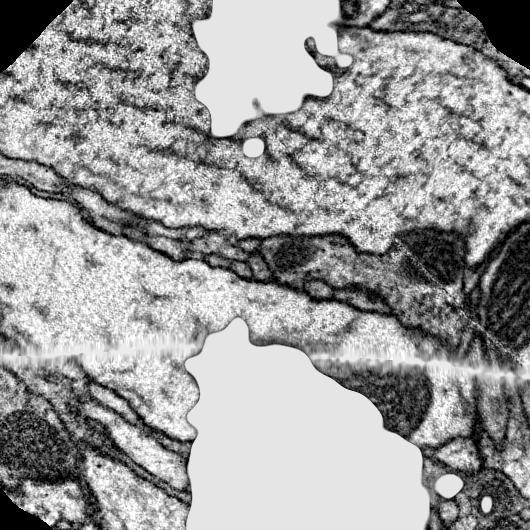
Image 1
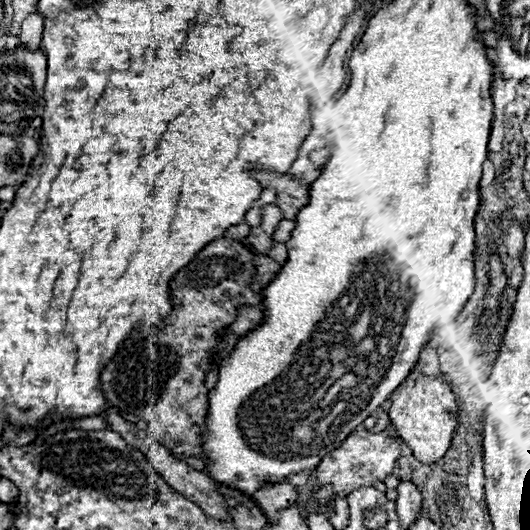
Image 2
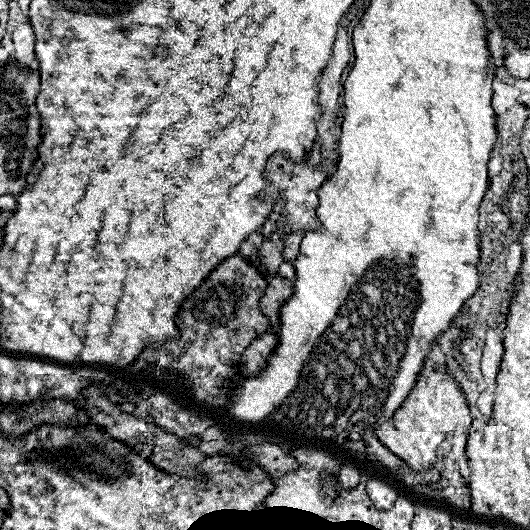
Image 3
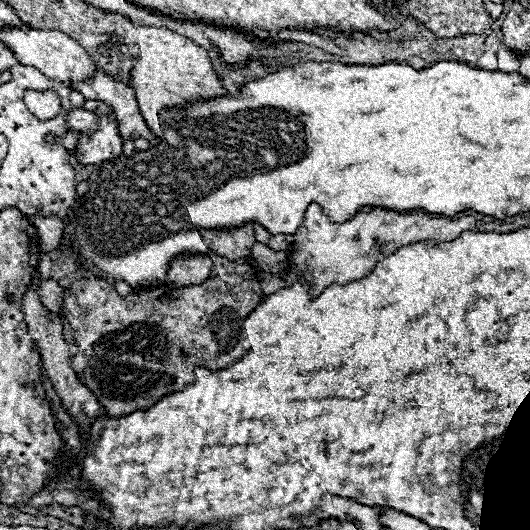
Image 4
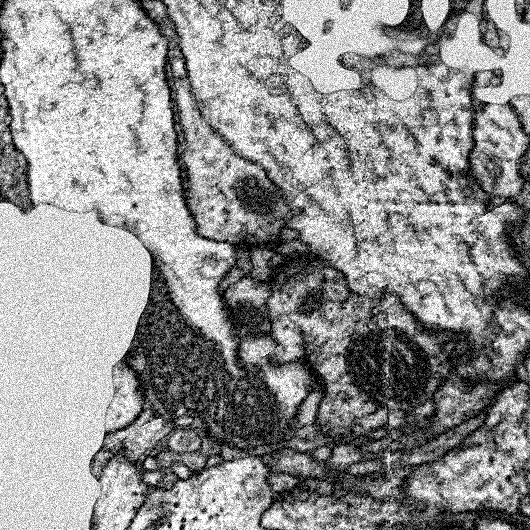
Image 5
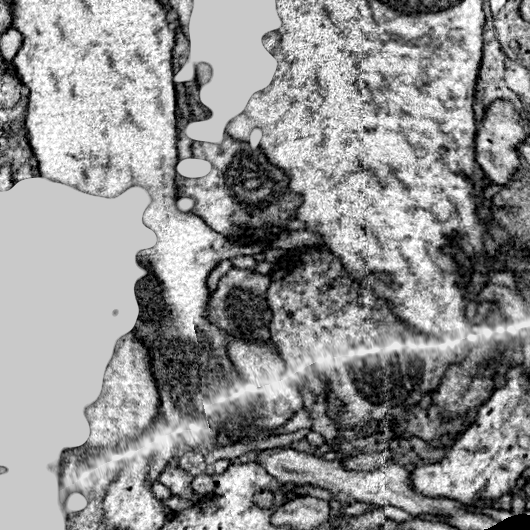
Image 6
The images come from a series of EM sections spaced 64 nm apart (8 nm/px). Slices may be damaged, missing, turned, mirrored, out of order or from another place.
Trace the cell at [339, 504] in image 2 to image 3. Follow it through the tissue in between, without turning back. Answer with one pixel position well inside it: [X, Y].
[348, 477]

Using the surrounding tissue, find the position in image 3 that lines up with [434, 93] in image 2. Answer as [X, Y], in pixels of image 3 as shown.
[433, 93]

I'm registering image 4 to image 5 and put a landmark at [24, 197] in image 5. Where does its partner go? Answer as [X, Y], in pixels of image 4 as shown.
[387, 55]

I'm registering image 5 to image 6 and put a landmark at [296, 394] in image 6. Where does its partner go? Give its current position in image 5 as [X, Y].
[298, 392]

